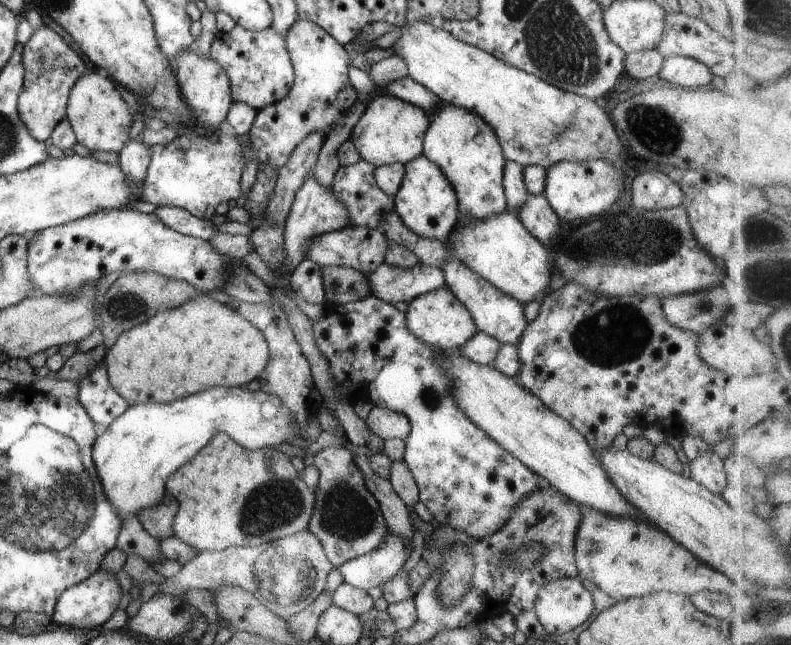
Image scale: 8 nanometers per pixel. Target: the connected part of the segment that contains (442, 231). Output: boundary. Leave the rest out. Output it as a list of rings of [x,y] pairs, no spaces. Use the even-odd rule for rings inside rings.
[[[418,156],[416,160],[410,160],[404,165],[404,180],[394,198],[394,211],[402,224],[410,232],[420,238],[430,238],[430,240],[446,241],[448,234],[454,229],[458,222],[458,202],[456,202],[456,192],[444,172],[430,162],[426,156]]]

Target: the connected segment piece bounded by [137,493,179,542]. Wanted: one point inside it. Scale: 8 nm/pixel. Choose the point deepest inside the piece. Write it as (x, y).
(157, 521)

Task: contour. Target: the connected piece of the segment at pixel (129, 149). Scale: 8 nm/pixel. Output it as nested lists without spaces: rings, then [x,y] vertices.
[[[142,134],[138,139],[128,140],[124,144],[124,148],[118,152],[118,166],[132,186],[143,188],[150,165],[150,146],[144,144],[141,138]]]

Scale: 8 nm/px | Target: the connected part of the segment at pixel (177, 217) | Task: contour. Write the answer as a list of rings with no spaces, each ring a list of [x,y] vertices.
[[[162,206],[157,208],[155,214],[168,228],[172,228],[172,230],[186,236],[206,241],[214,238],[219,233],[216,230],[216,224],[211,220],[196,218],[188,210],[182,208]]]

